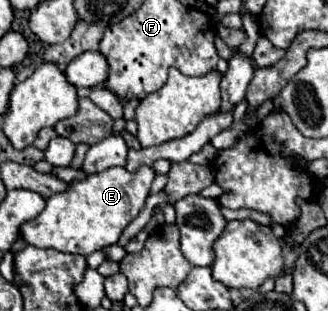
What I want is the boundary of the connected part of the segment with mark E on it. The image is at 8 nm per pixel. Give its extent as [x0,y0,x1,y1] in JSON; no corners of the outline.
[20,167,156,255]

